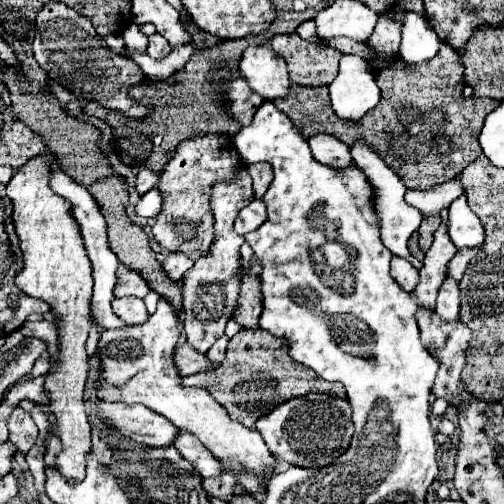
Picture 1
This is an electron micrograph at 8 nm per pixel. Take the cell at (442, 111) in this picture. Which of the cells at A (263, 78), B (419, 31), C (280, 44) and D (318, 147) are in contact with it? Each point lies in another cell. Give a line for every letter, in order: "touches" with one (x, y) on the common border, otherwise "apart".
A: touches (284, 94)
B: touches (421, 61)
C: touches (309, 86)
D: touches (331, 135)

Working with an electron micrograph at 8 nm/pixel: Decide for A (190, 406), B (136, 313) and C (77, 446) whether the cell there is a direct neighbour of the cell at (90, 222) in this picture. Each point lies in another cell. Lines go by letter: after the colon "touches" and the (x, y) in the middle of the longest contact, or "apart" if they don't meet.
A: touches (114, 329)
B: touches (115, 313)
C: touches (81, 236)

